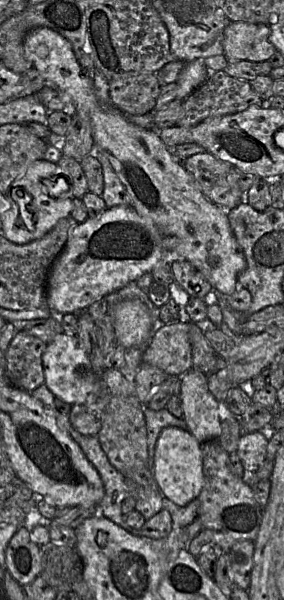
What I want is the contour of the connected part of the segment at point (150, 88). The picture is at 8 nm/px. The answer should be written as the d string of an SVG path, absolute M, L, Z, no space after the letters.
M127 72L109 80L111 108L127 116L145 115L154 110L160 93L158 75Z

